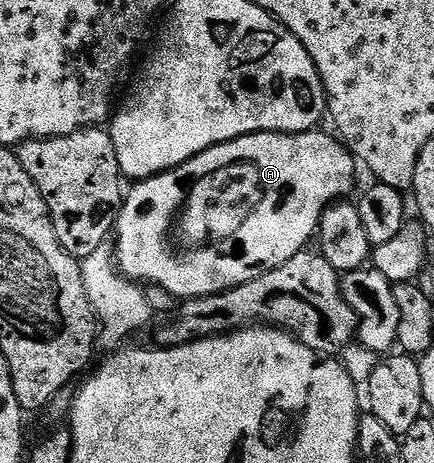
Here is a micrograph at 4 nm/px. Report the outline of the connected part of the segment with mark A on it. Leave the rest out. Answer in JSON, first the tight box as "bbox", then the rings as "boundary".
{"bbox":[113,129,356,301],"boundary":[[[323,129],[314,131],[302,131],[296,135],[283,135],[279,131],[262,131],[256,135],[242,135],[231,139],[227,143],[218,143],[215,147],[205,149],[199,155],[194,155],[189,161],[185,161],[180,167],[174,167],[171,171],[162,171],[161,174],[151,179],[140,179],[135,187],[126,192],[123,207],[119,210],[119,222],[115,224],[113,232],[113,246],[115,258],[119,264],[119,270],[128,279],[138,281],[143,285],[160,287],[167,290],[179,301],[185,299],[200,299],[206,295],[222,295],[225,291],[232,291],[246,283],[252,283],[257,277],[285,265],[289,257],[304,250],[307,243],[316,238],[321,217],[333,203],[348,198],[347,195],[355,187],[356,156],[347,150],[346,146],[334,134],[326,135]]]}

